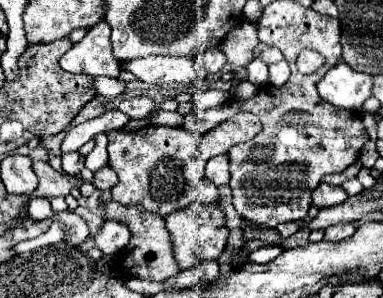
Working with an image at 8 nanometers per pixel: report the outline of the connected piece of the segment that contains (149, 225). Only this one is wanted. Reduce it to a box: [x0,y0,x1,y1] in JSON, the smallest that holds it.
[105,201,181,281]

